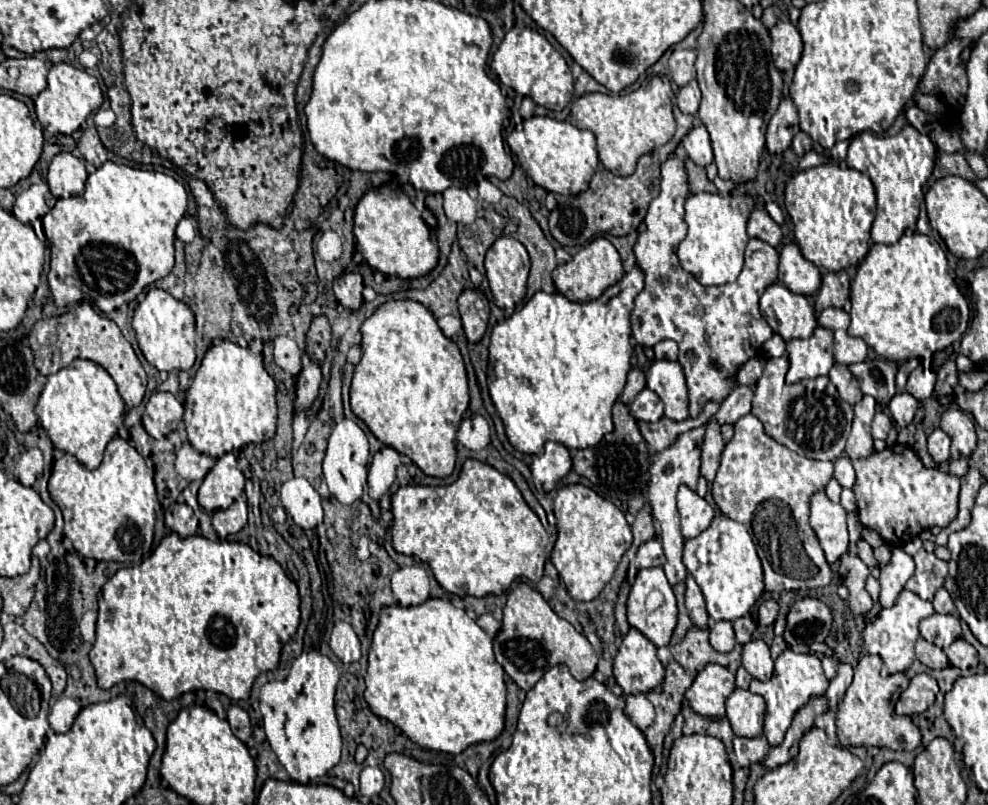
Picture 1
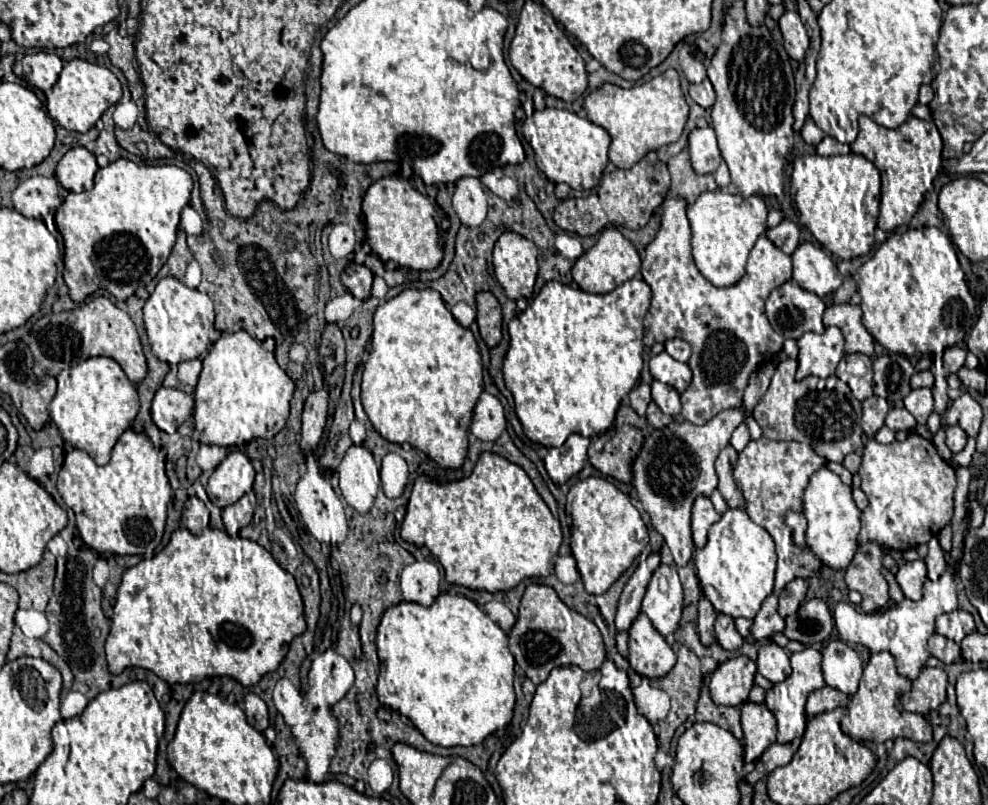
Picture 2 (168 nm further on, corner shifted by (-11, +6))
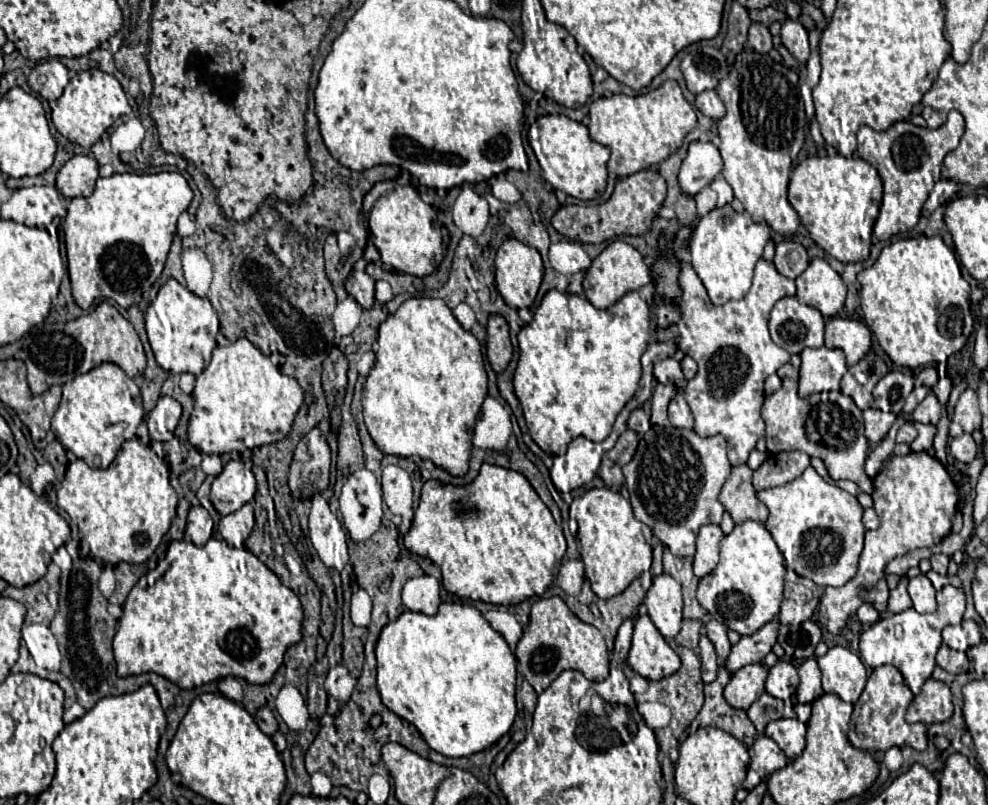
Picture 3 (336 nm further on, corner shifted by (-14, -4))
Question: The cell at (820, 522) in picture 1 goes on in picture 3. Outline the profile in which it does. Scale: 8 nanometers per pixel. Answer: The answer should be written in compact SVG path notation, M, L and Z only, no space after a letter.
M810 466L794 482L762 490L758 498L770 510L766 530L796 574L814 580L818 586L844 586L856 576L858 556L864 544L862 506L856 496L828 484Z

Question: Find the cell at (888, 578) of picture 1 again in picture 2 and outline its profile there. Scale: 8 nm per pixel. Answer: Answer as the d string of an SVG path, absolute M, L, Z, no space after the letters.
M923 560L907 562L897 572L897 582L903 588L905 598L909 598L909 600L921 600L925 578L927 578L927 568L925 568Z

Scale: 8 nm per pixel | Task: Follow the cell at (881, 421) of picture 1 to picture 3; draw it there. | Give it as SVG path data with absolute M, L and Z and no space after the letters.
M904 422L900 428L898 428L898 436L896 436L896 442L904 442L904 444L910 444L914 438L916 438L916 428L914 428L914 422Z

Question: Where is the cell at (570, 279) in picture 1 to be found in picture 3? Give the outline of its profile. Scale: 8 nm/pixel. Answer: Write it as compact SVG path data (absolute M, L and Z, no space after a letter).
M614 240L600 252L600 256L596 260L592 260L592 266L586 270L584 292L586 292L586 298L596 308L608 308L616 300L620 300L626 292L640 290L648 282L650 282L650 270L644 264L642 254L636 248L632 248L630 244L626 244L622 240Z

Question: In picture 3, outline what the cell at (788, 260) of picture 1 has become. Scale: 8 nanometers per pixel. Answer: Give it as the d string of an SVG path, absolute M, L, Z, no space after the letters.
M822 258L810 260L810 266L796 278L796 298L816 306L826 318L836 316L846 298L846 284L840 274Z

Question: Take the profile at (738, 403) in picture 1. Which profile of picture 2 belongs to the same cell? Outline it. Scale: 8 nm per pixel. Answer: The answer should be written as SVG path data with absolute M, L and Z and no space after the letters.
M731 408L721 414L717 414L713 420L709 420L703 426L691 424L687 420L675 420L673 424L651 430L643 442L641 452L637 454L637 460L633 460L633 484L637 490L637 498L643 504L643 510L651 516L651 526L665 538L665 544L671 548L671 554L675 558L677 566L685 566L691 560L693 554L693 538L691 538L691 508L697 496L711 496L713 490L717 488L717 474L715 474L715 460L719 456L719 450L729 444L729 438L733 430L741 424L747 422L750 437L753 440L761 438L762 430L759 428L753 416L745 416L743 408Z

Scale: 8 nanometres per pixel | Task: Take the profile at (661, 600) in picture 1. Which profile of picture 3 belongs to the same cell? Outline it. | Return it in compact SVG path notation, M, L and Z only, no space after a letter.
M660 574L652 580L652 586L644 598L644 606L650 620L666 640L672 640L680 632L682 588L672 576Z

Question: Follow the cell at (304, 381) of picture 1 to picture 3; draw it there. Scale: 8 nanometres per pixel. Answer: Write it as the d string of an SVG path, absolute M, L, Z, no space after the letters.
M312 428L296 446L290 466L290 490L294 498L322 492L330 482L330 446L320 428Z

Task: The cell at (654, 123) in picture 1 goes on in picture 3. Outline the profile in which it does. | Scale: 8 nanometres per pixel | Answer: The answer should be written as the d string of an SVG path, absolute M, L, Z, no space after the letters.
M666 80L660 88L634 98L626 94L600 98L590 104L588 116L590 138L610 148L608 172L616 176L630 176L652 164L660 164L682 146L684 136L696 126L696 112L674 80Z

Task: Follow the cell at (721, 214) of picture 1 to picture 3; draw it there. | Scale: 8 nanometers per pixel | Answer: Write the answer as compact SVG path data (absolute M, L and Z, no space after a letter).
M730 204L714 208L696 222L690 236L690 262L714 304L726 304L728 300L746 296L752 284L752 270L762 258L768 238L770 226L766 222L752 222L748 212L734 212Z

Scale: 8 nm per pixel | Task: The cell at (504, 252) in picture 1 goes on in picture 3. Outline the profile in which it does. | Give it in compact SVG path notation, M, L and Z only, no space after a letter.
M510 238L498 248L494 266L496 266L496 288L502 294L504 302L510 308L532 306L532 302L536 298L536 292L540 288L540 282L542 282L542 274L544 274L544 264L542 264L540 252L536 248L530 248L530 246L522 244L516 238Z

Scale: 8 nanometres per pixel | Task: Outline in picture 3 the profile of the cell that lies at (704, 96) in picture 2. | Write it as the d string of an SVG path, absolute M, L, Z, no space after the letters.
M708 90L708 92L702 92L696 96L696 108L708 116L708 118L714 118L714 120L720 120L724 116L724 104L722 100L718 98L718 94L714 90Z

